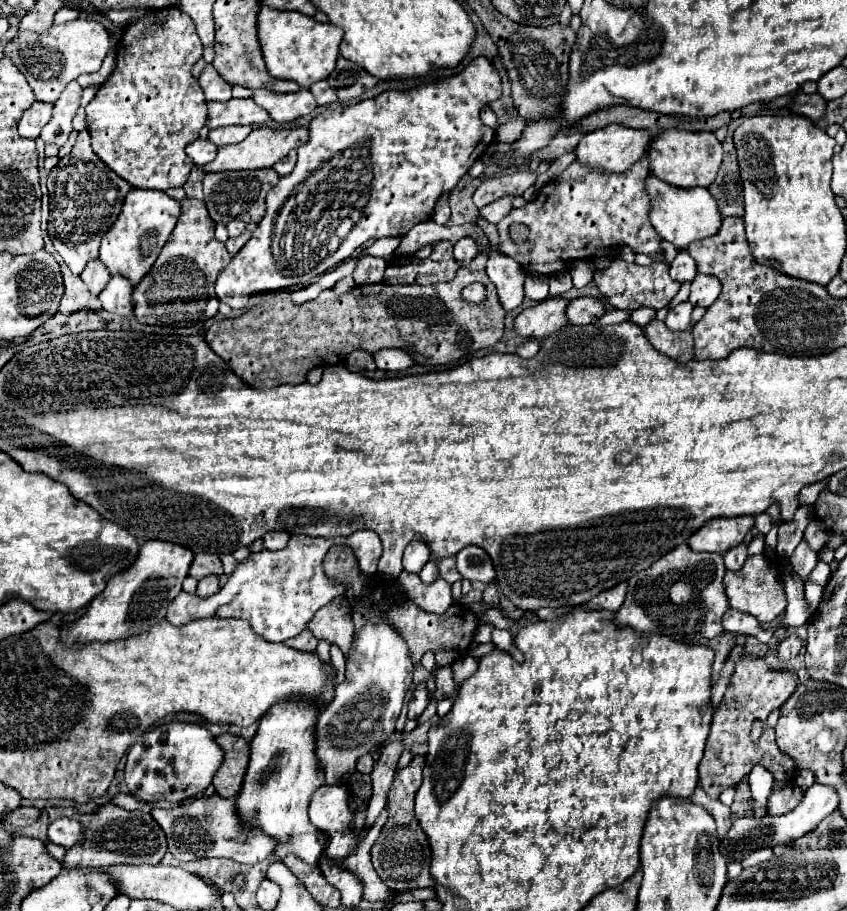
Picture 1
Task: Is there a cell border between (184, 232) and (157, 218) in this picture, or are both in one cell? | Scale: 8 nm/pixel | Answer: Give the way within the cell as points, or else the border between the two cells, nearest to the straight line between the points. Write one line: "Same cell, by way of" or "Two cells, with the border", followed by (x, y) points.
Two cells, with the border (134, 287), (140, 284), (141, 280), (149, 273), (155, 260), (159, 257), (165, 242), (173, 233), (180, 216), (180, 203)

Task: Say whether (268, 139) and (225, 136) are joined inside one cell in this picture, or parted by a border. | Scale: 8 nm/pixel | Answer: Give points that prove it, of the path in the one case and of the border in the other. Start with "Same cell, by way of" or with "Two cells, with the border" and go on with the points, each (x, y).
Two cells, with the border (218, 147), (235, 145), (239, 142), (242, 142), (251, 133), (253, 127)

